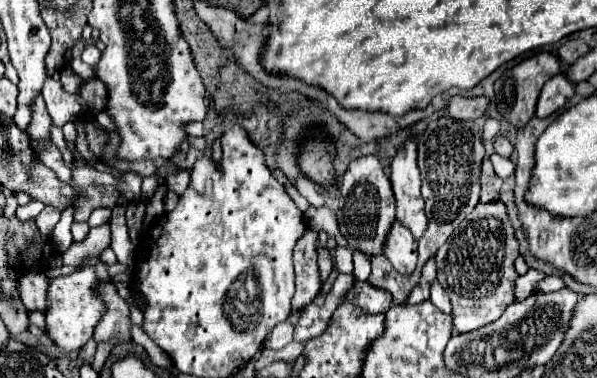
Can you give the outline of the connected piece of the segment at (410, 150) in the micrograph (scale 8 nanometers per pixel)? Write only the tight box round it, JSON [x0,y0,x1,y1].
[390,140,428,240]

